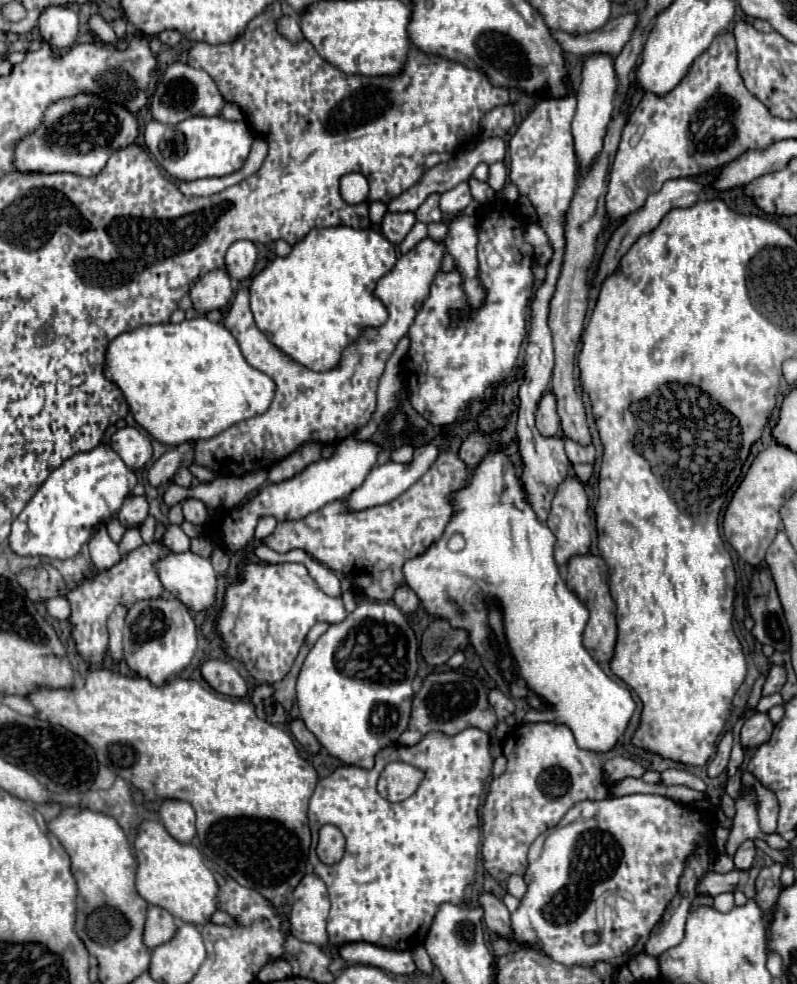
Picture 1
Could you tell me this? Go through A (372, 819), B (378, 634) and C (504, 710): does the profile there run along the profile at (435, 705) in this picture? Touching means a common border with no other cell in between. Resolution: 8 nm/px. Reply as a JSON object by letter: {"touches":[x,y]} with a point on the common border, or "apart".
{"A":{"touches":[444,734]},"B":{"touches":[410,715]},"C":{"touches":[491,706]}}

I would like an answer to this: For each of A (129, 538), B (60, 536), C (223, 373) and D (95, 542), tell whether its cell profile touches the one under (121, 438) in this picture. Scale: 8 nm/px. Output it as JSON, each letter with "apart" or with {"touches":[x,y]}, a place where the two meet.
{"A":"apart","B":{"touches":[121,459]},"C":{"touches":[146,433]},"D":"apart"}

